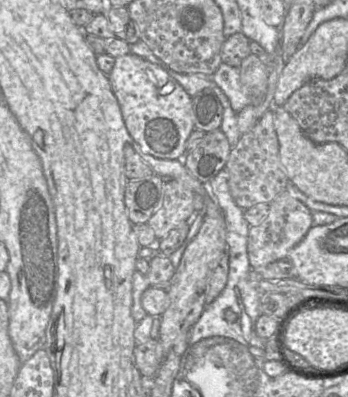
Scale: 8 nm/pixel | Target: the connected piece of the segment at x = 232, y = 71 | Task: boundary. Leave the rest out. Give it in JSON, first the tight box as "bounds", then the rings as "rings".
{"bounds":[211,63,262,113],"rings":[[[221,63],[211,79],[226,94],[236,113],[248,105],[259,105],[262,102],[262,99],[251,98],[242,92],[238,67]]]}

